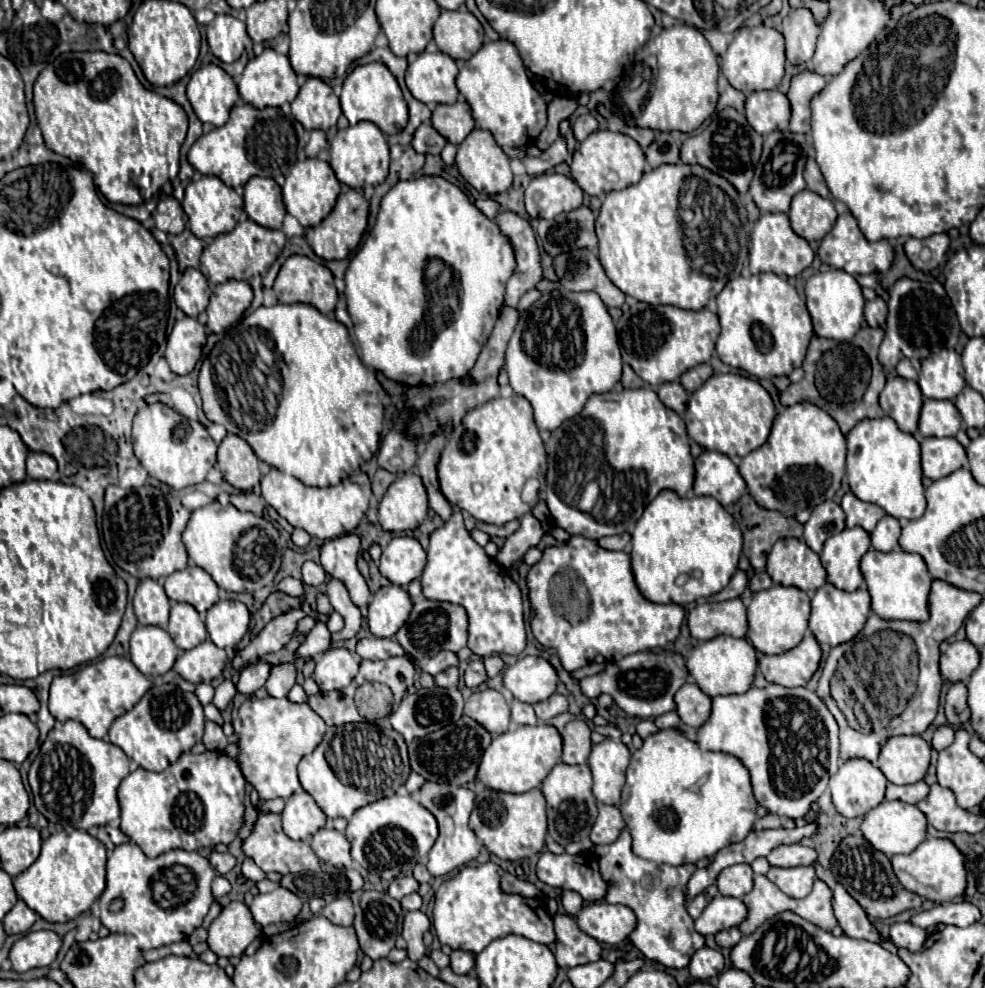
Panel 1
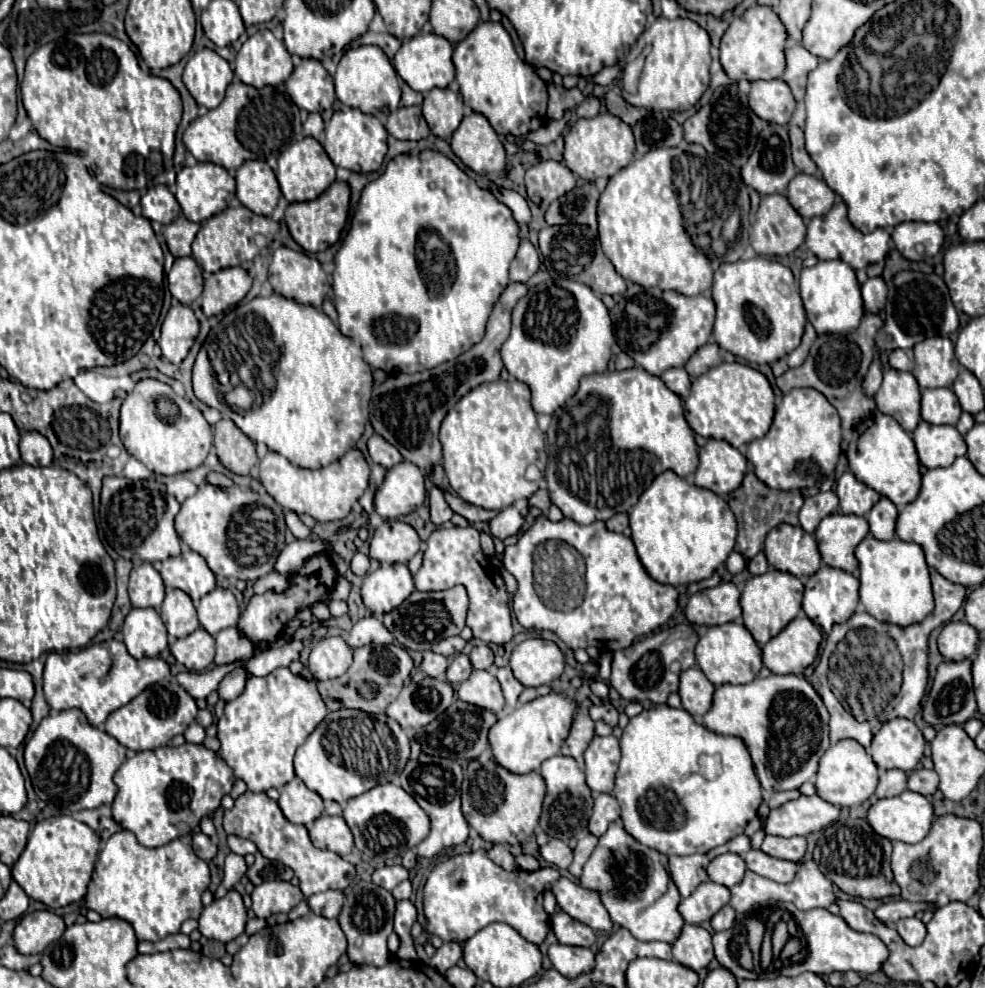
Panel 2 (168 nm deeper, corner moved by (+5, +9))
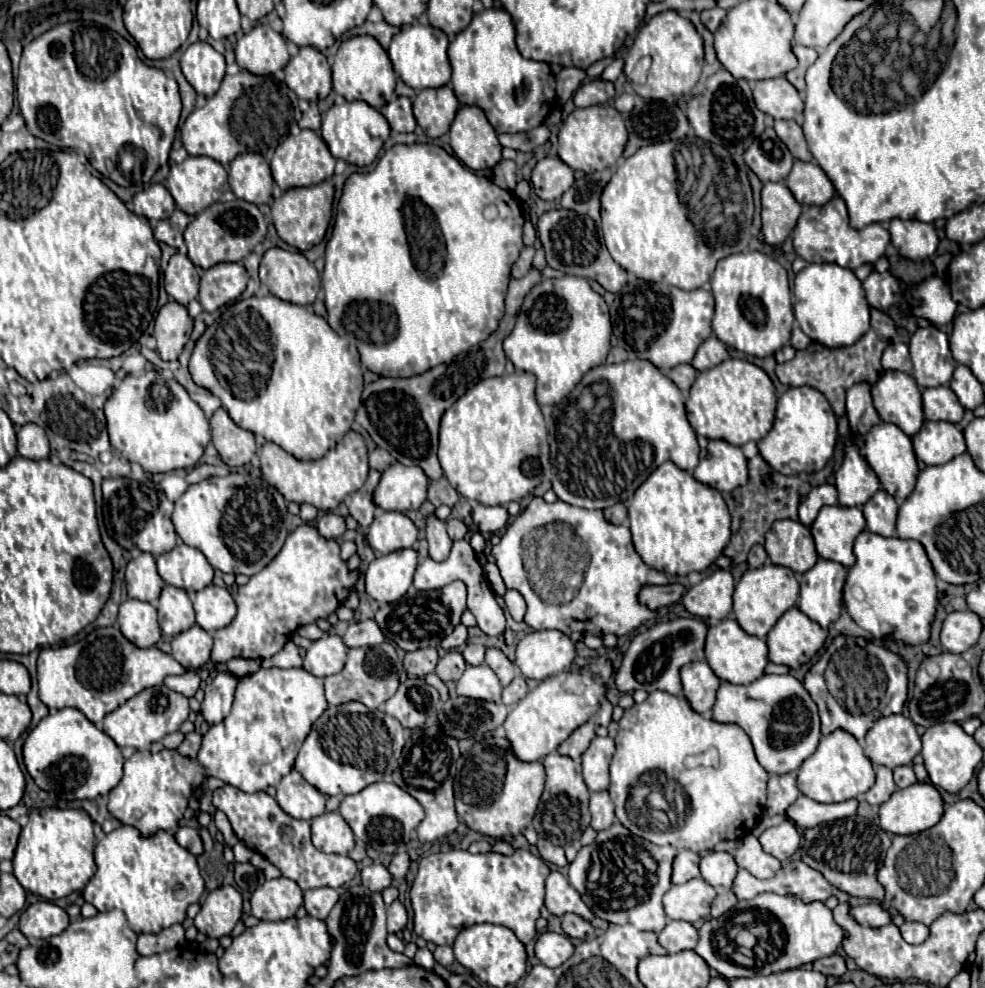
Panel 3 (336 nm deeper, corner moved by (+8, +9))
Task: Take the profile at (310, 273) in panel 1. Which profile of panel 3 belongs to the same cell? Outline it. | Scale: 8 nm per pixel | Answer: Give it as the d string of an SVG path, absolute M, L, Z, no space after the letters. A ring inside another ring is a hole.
M270 248L260 262L260 280L270 294L280 300L308 306L320 290L320 274L300 254L282 248Z

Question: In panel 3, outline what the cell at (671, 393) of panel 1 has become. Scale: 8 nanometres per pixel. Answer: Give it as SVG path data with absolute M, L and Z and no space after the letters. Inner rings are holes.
M680 364L680 366L672 368L672 370L668 372L668 376L670 376L670 380L686 394L686 392L690 390L694 378L696 378L696 368L694 368L692 364Z

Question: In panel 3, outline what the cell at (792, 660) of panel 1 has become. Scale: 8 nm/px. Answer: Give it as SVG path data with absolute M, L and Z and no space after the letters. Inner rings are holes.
M796 606L786 610L766 636L768 658L774 664L800 668L810 662L826 642L826 630Z

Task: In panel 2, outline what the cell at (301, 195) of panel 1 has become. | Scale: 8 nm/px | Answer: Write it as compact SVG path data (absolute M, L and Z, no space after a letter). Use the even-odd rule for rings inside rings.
M307 136L279 156L277 180L287 202L311 202L335 182L335 164L329 160L323 146L315 138Z

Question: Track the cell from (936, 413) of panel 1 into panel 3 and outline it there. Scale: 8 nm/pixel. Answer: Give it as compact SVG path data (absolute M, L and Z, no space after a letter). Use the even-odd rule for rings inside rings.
M948 386L938 388L926 388L922 392L924 402L924 416L928 420L946 420L952 424L958 424L964 416L964 406L960 406L960 400Z

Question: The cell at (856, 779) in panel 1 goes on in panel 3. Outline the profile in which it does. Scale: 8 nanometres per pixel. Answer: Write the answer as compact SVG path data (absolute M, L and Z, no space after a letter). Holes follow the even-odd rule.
M846 730L820 738L816 752L798 768L798 790L816 802L844 802L864 794L874 784L874 768L858 740Z

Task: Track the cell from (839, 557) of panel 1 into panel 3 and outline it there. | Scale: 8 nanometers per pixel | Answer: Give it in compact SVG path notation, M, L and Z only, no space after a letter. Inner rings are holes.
M840 504L824 506L810 526L818 554L826 560L840 562L846 568L856 562L852 544L864 528L866 520L862 516L862 510L856 506L844 508Z

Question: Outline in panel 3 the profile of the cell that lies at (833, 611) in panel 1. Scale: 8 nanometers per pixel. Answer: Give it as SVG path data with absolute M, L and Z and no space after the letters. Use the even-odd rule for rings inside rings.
M820 558L816 566L804 572L800 582L800 610L828 628L830 622L840 618L842 612L842 586L846 578L846 568L838 562Z

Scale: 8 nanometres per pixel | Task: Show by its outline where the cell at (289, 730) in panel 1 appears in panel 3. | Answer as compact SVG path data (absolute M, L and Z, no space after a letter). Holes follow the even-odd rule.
M260 668L254 674L238 678L230 714L212 726L198 752L198 762L208 776L220 778L244 792L266 790L294 769L294 760L312 724L326 710L324 680L308 674L304 668Z

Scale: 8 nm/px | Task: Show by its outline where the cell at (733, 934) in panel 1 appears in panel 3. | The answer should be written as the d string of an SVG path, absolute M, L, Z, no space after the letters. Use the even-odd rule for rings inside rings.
M720 890L718 896L712 902L712 918L722 916L724 912L728 912L734 904L738 902L738 898L732 894L732 890Z

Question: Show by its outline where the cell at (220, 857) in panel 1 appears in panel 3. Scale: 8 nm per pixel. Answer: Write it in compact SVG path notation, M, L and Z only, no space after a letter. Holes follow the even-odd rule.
M178 828L174 832L174 838L176 838L176 842L180 846L184 846L194 856L200 856L202 854L202 840L198 836L198 830L194 830L194 828Z

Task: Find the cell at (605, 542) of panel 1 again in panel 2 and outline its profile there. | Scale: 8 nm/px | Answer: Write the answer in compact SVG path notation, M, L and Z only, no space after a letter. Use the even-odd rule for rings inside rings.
M615 514L613 518L609 518L609 520L605 522L605 526L607 526L607 530L611 530L611 532L627 532L627 528L629 528L629 518L627 518L627 514Z

